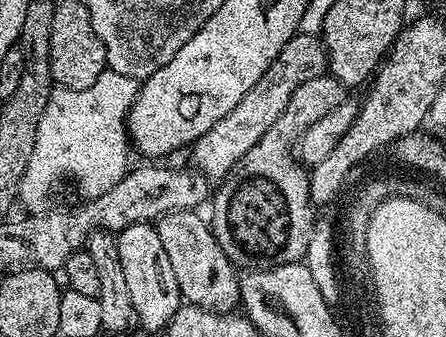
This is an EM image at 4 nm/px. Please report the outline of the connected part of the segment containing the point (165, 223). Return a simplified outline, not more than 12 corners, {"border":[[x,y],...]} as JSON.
{"border":[[196,210],[155,219],[180,297],[240,306],[237,267]]}

